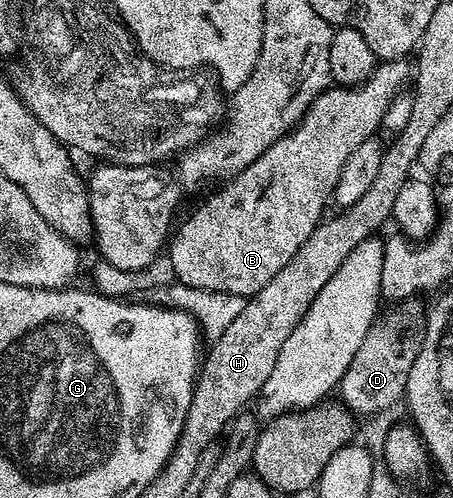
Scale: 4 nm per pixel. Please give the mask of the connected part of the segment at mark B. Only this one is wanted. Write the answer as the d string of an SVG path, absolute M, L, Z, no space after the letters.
M406 59L382 61L375 66L373 75L362 86L339 87L334 85L323 91L321 95L318 95L313 105L306 110L306 115L293 131L277 139L264 153L260 153L260 157L256 157L256 161L252 161L252 165L245 167L239 175L235 175L233 179L223 182L219 186L222 188L215 195L210 195L203 201L202 208L199 211L192 212L182 224L179 222L168 245L168 254L172 261L175 280L183 288L191 291L224 291L230 297L249 297L264 289L268 285L268 281L272 281L272 277L276 277L276 273L280 273L280 269L284 269L284 265L288 265L288 261L292 261L292 257L296 257L296 249L300 249L300 245L304 245L304 241L308 241L308 237L312 237L312 229L316 229L318 224L322 222L324 218L322 210L325 209L326 203L328 207L328 204L331 202L336 189L336 181L340 181L340 173L342 172L344 161L348 161L348 157L361 143L375 138L379 134L378 131L382 127L382 118L388 113L388 105L394 99L399 98L401 91L398 90L405 83L407 86L411 82L412 67L411 64L410 67L408 64L409 62Z

